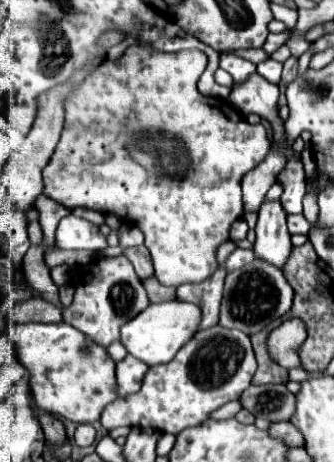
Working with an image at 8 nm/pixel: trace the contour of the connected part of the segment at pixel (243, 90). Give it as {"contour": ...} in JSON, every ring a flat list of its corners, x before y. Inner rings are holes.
{"contour":[[251,73,245,81,235,83,229,95,229,103,243,115,257,113,273,125,273,139,283,139,283,121,277,115,279,87,263,79,259,73]]}

